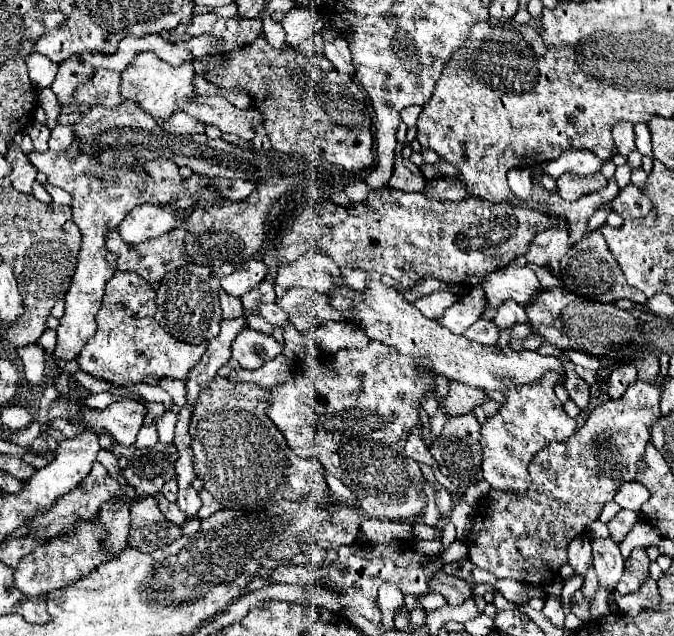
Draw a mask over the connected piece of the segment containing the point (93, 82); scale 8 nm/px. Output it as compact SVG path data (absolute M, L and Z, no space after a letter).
M102 69L94 71L94 75L82 87L78 87L74 95L74 103L60 105L60 115L68 115L76 111L82 103L102 105L102 107L120 105L122 97L118 93L118 81L120 81L120 75L114 71L102 71Z

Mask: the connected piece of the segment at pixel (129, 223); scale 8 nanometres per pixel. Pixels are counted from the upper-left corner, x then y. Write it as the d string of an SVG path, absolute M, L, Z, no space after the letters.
M138 205L126 215L118 231L128 243L144 243L174 227L178 227L178 217L170 205Z

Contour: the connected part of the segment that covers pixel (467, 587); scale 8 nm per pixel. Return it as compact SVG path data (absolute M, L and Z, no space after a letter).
M440 571L438 575L434 575L434 579L430 579L430 587L438 593L442 593L448 601L448 605L462 605L466 599L470 599L474 595L474 583L460 579L456 575L448 575L444 571Z

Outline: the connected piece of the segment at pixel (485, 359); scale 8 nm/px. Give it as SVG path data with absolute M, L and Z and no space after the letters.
M368 281L364 295L356 295L354 291L334 291L330 293L332 305L346 317L354 319L362 325L364 333L370 339L376 339L380 343L386 343L388 347L394 347L400 355L414 357L424 367L430 367L436 375L444 375L448 381L466 383L476 389L486 391L500 391L506 393L506 379L514 379L516 383L530 385L542 379L546 371L554 371L560 375L558 383L564 383L564 361L560 357L542 357L536 351L512 351L510 347L498 349L494 345L480 345L476 341L468 341L462 335L454 335L446 327L438 325L436 321L426 319L412 303L406 301L406 297L396 291L394 287L384 287L380 281Z

